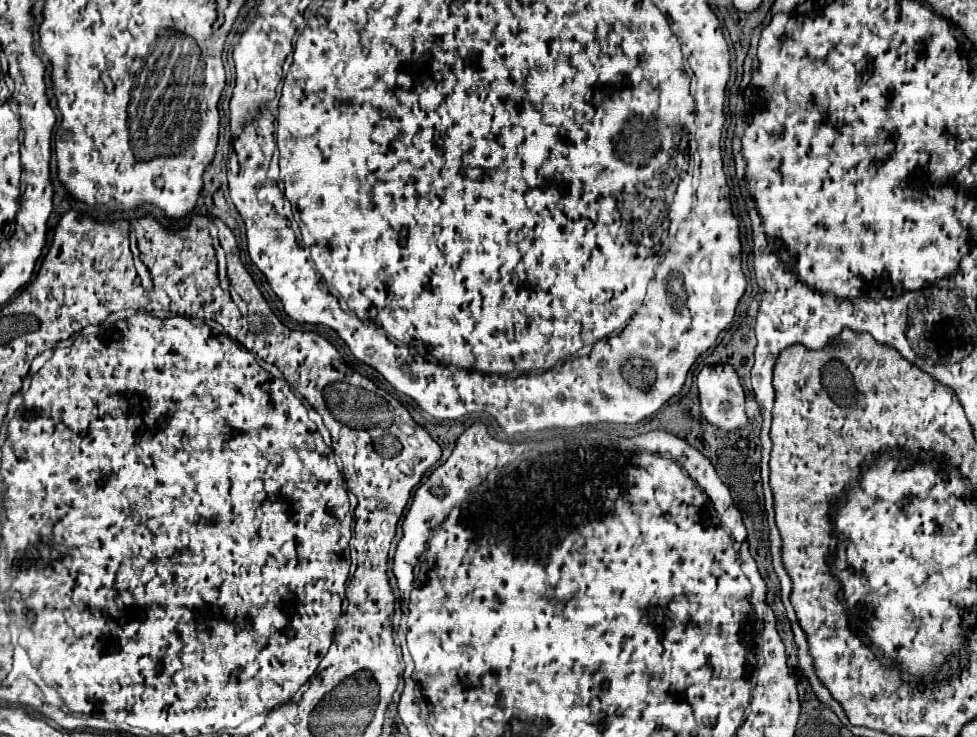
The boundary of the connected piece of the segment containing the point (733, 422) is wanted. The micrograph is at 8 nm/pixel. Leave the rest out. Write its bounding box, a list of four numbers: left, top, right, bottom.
[697,364,747,432]

